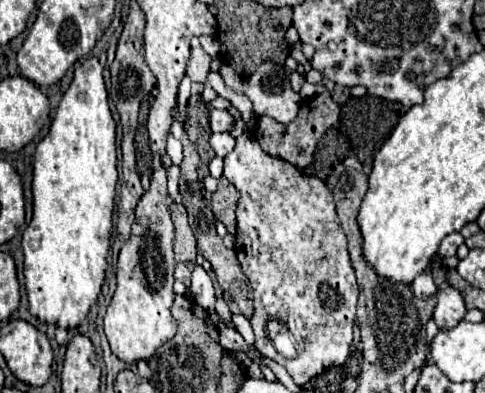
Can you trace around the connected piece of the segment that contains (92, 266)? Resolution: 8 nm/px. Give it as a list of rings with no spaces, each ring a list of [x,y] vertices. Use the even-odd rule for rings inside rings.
[[[88,58],[74,70],[74,80],[56,108],[50,132],[36,146],[34,154],[34,180],[32,180],[34,216],[22,234],[22,248],[24,248],[28,310],[40,322],[56,324],[64,330],[78,328],[88,316],[90,308],[96,304],[108,268],[106,258],[110,250],[116,182],[118,182],[116,124],[108,108],[102,64],[98,62],[98,58]]]

